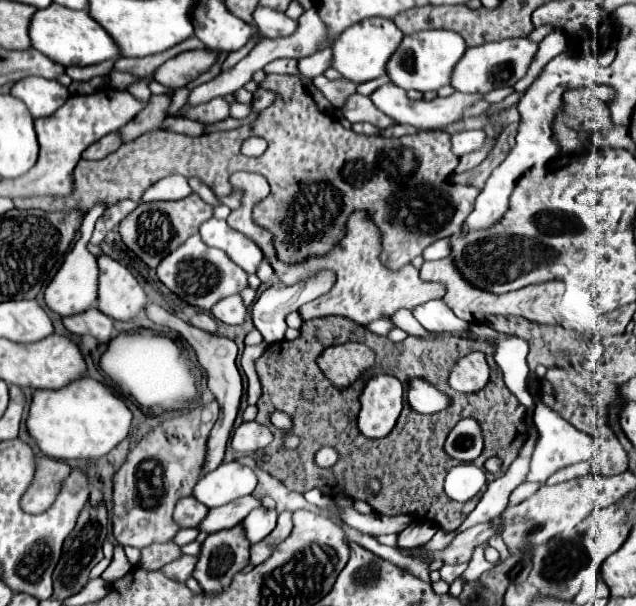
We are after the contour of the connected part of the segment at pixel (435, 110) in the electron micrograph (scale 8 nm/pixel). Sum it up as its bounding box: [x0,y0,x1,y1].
[371,83,483,129]

